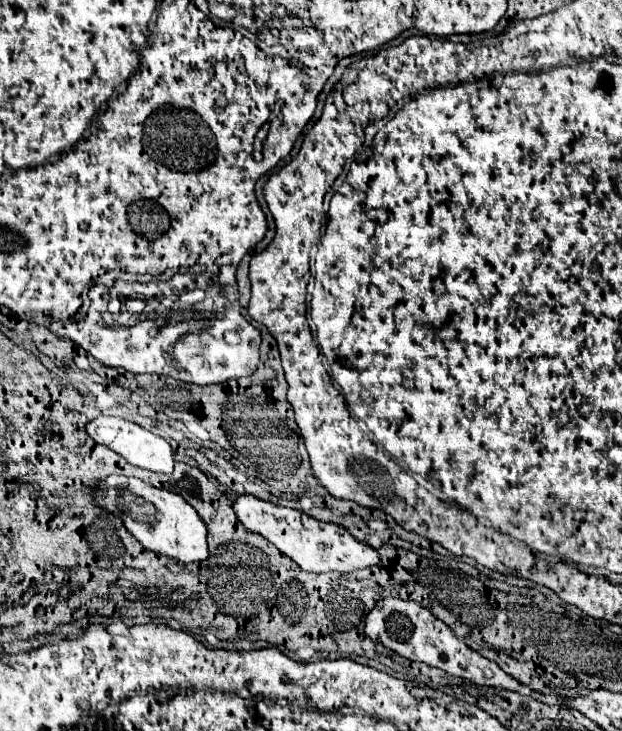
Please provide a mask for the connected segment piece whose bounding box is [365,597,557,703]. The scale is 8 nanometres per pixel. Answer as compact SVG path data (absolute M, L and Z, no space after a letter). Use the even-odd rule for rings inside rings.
M395 597L379 601L377 607L365 619L365 635L371 637L375 643L381 643L397 651L405 659L427 663L431 667L447 671L449 675L457 675L469 683L515 691L519 695L529 695L543 703L557 703L557 695L539 695L531 687L519 685L519 681L509 677L497 663L481 657L477 651L467 647L461 639L455 637L455 633L443 621L439 621L437 617L431 617L431 611L415 601L403 601Z

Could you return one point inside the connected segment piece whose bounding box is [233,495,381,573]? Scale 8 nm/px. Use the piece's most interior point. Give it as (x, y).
(318, 546)

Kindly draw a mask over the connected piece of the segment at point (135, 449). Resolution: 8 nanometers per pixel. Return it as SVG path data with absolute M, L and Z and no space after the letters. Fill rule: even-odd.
M97 417L85 427L85 431L89 433L89 437L93 441L117 451L121 457L125 457L135 467L141 467L147 471L157 471L157 473L173 473L175 457L173 457L171 445L163 437L139 427L133 421L127 421L123 417Z

